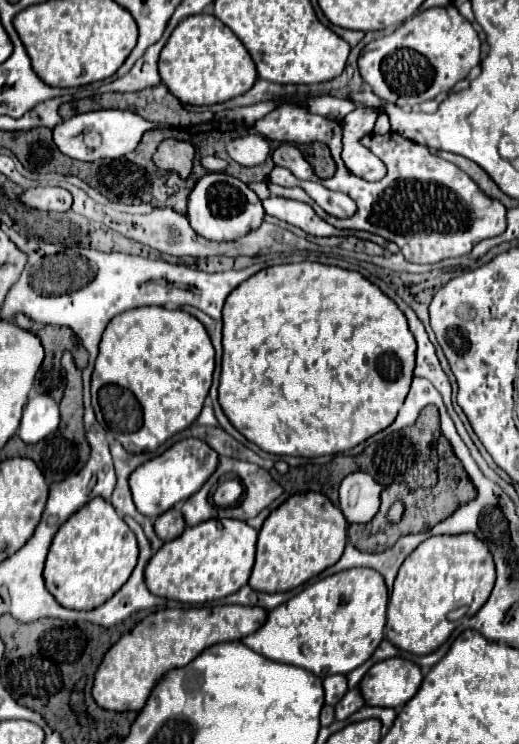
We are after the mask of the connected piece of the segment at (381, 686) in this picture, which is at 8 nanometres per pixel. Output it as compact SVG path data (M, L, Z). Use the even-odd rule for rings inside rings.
M395 656L373 664L359 684L359 690L365 698L365 706L397 710L415 696L421 680L423 674L417 664Z

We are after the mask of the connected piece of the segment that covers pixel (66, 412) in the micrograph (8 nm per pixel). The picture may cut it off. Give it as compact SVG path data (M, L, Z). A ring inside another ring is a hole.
M69 352L63 354L61 358L61 364L65 368L65 380L67 380L67 386L65 386L65 392L63 392L63 398L59 402L59 410L61 410L61 424L57 428L57 432L49 434L45 440L37 442L37 444L31 444L27 446L17 435L13 436L5 448L5 455L8 458L17 456L24 456L24 448L27 448L27 456L37 462L39 470L45 474L47 482L57 482L57 480L63 480L65 476L69 474L75 474L83 468L83 464L87 462L89 458L89 444L85 440L85 430L83 430L83 396L81 396L81 370L75 366L73 362L73 356Z

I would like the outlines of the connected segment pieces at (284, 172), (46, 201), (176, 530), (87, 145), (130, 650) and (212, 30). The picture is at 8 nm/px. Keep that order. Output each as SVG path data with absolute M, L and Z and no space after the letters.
M275 166L269 174L269 182L273 184L279 184L279 186L297 186L299 180L287 170L287 168L281 168L281 166Z
M37 186L29 188L21 194L21 202L35 210L45 212L67 212L73 204L71 194L65 188L49 188L49 186Z
M177 508L167 510L165 514L161 514L161 516L155 520L155 534L157 534L163 542L169 542L169 540L181 536L183 530L185 530L185 518L183 518L183 514L181 514Z
M97 110L97 112L85 112L77 114L53 128L53 140L57 148L75 160L101 160L101 158L121 158L129 152L133 152L143 136L143 132L156 128L170 128L169 125L143 120L137 114L131 114L129 110Z
M207 606L207 608L175 608L159 610L145 616L133 630L123 634L103 656L91 688L97 706L113 712L141 710L153 686L171 668L187 666L201 650L231 640L243 640L259 630L267 620L267 612L259 606Z
M211 14L187 16L177 24L161 50L159 74L169 92L181 104L189 106L211 106L233 100L247 92L257 80L255 64L241 40Z

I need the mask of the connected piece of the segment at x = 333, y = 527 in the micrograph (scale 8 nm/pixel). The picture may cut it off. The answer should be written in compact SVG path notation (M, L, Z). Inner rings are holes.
M319 492L295 494L265 520L249 586L261 592L287 592L333 566L345 548L347 526L341 510Z

